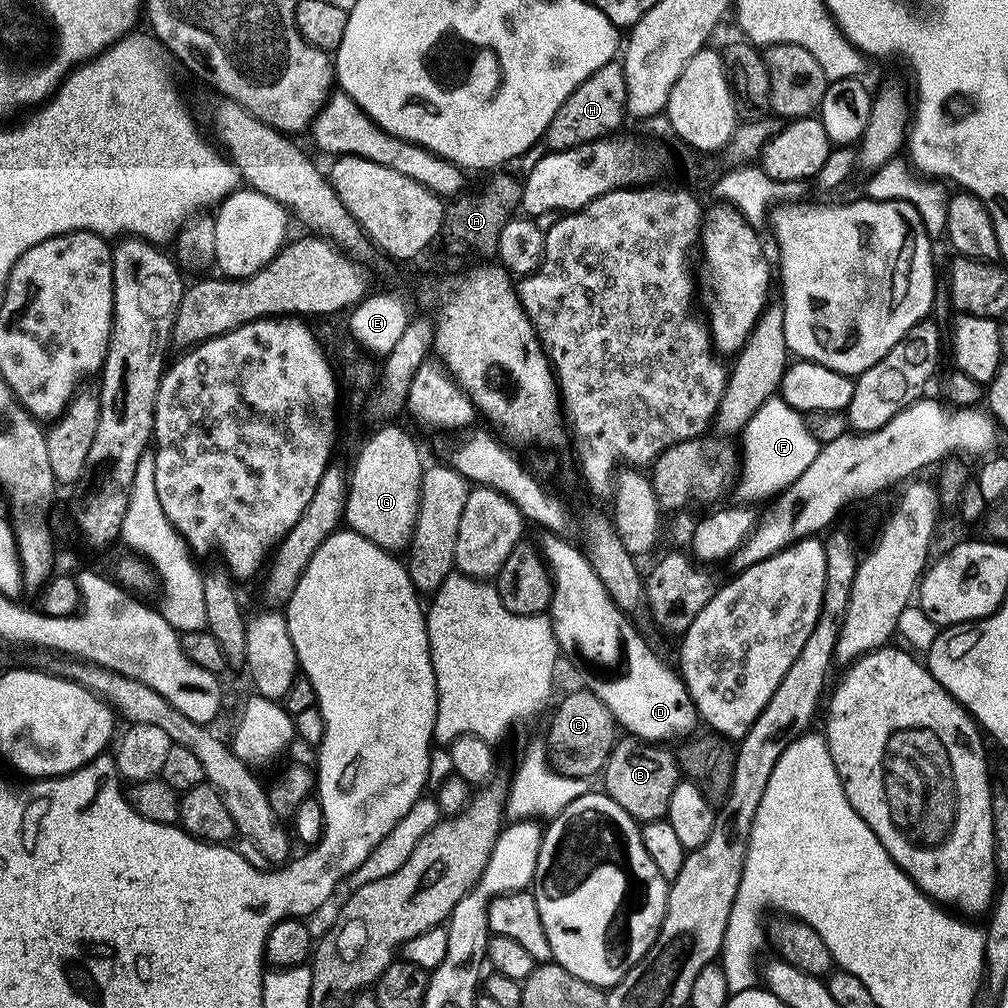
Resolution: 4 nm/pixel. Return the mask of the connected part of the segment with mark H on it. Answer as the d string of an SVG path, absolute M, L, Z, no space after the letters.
M613 62L602 66L598 70L594 70L594 74L590 74L590 78L583 80L570 94L570 98L566 98L566 102L562 102L562 106L558 106L554 118L550 118L544 131L542 144L545 145L543 147L549 152L561 152L562 150L570 150L574 146L582 146L586 142L601 140L603 136L619 133L621 131L620 123L626 120L627 111L626 74L623 63Z

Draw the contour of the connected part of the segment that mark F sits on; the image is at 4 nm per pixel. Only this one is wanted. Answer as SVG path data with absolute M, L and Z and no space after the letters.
M771 398L765 401L760 409L749 420L749 424L742 433L744 448L742 444L742 459L738 464L738 483L735 485L734 492L741 496L741 501L764 500L775 497L784 489L791 486L800 474L814 461L818 454L821 444L814 439L806 430L804 417L799 412L790 407L785 400Z

